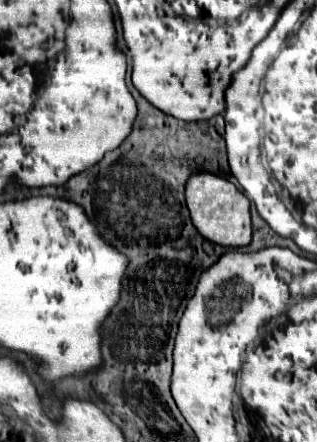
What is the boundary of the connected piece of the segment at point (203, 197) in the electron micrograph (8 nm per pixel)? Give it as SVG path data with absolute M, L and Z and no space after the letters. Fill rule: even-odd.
M204 170L194 172L186 182L184 194L186 194L186 206L190 210L192 224L206 240L212 240L214 244L220 244L226 248L240 248L250 242L252 238L250 200L228 178L216 176Z

